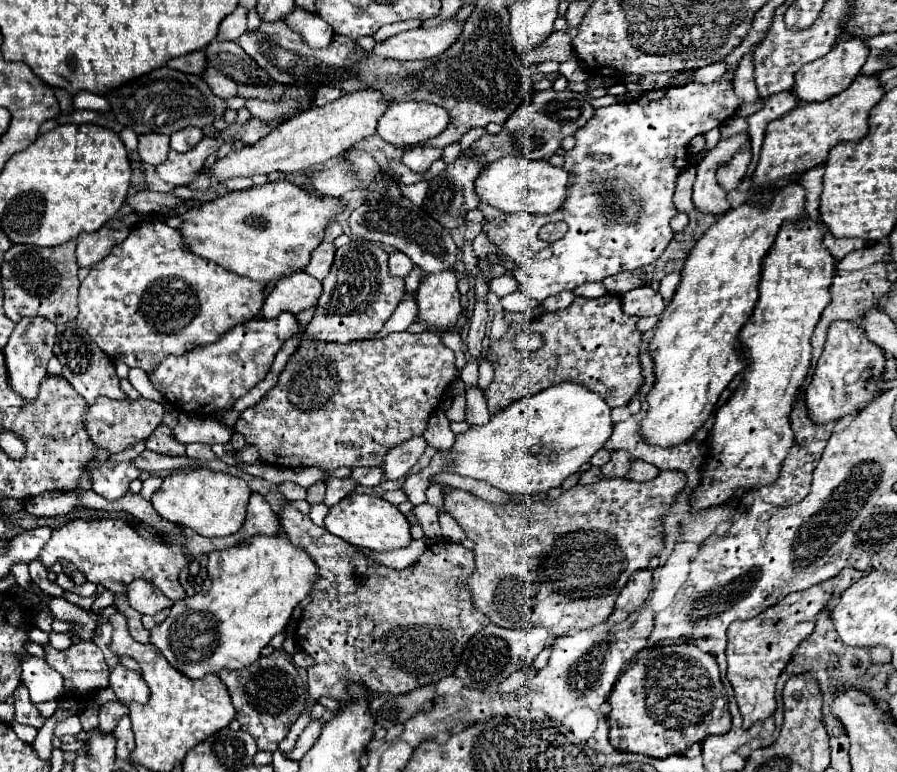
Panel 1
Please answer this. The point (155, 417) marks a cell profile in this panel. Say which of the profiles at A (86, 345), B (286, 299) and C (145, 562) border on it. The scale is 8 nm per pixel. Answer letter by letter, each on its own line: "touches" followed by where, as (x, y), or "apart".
A: touches (107, 397)
B: apart
C: apart

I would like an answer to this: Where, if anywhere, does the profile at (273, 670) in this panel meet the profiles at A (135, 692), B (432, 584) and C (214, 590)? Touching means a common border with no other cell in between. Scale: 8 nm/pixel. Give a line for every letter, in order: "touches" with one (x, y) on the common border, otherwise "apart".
A: apart
B: touches (307, 684)
C: touches (238, 669)

